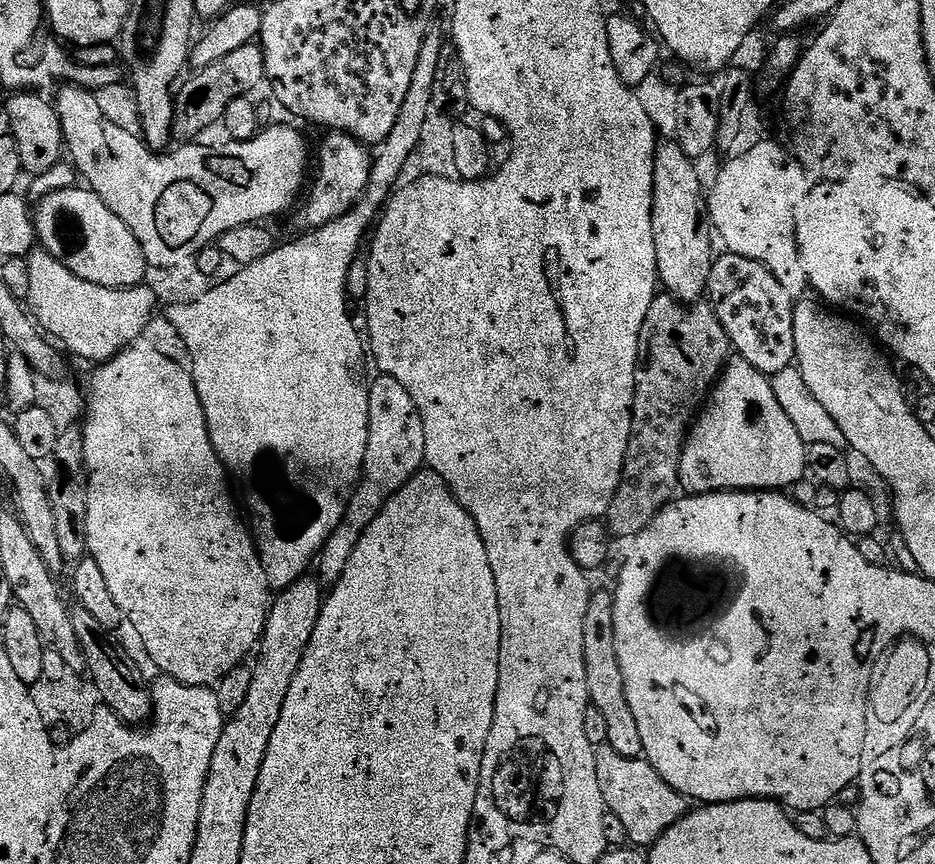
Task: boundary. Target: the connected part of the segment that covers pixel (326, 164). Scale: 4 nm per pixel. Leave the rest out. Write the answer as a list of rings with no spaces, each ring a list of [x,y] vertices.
[[[329,131],[325,136],[328,137],[321,142],[320,153],[317,156],[315,153],[314,156],[314,175],[307,185],[306,195],[299,201],[298,207],[295,209],[295,212],[297,211],[296,224],[300,230],[321,228],[338,218],[342,218],[364,197],[364,191],[370,178],[373,153],[365,145],[359,144],[354,137],[347,136],[345,132]]]

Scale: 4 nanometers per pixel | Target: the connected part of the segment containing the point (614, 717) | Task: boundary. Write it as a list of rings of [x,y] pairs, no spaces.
[[[593,591],[586,606],[586,618],[582,622],[582,654],[586,662],[586,686],[595,696],[601,711],[608,720],[612,744],[625,755],[636,755],[640,751],[640,737],[632,720],[630,702],[626,702],[626,686],[622,686],[622,666],[618,666],[618,646],[614,646],[614,602],[613,593]]]

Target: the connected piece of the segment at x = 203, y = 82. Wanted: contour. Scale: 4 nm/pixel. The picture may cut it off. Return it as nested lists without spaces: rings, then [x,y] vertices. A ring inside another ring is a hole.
[[[250,43],[213,62],[210,66],[197,71],[184,86],[177,91],[174,103],[175,114],[172,116],[172,135],[177,141],[188,142],[214,124],[221,121],[227,106],[234,99],[250,94],[260,82],[265,81],[264,52],[259,45]]]

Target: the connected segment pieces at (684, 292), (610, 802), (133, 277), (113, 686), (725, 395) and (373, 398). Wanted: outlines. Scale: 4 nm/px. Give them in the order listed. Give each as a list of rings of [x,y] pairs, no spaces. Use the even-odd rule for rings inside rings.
[[[675,139],[657,143],[652,195],[656,275],[663,291],[685,306],[693,305],[707,293],[714,259],[714,236],[706,219],[706,188],[700,185],[695,166]]]
[[[603,751],[599,757],[599,775],[598,786],[602,786],[605,809],[619,817],[633,845],[655,844],[666,830],[670,830],[670,826],[674,826],[674,822],[681,820],[689,811],[689,801],[673,790],[654,766],[644,767],[644,764],[622,760],[612,751]]]
[[[73,186],[56,190],[41,197],[37,204],[35,235],[43,251],[62,262],[72,274],[110,289],[139,287],[145,281],[148,264],[141,243],[92,189]]]
[[[76,606],[71,609],[74,622],[74,634],[78,634],[78,642],[82,646],[82,654],[86,658],[86,672],[100,695],[103,707],[109,708],[124,724],[144,726],[152,719],[152,694],[149,685],[144,685],[136,668],[128,664],[128,660],[108,641],[109,633],[90,614],[90,610]]]
[[[733,355],[716,381],[684,441],[680,488],[697,496],[707,492],[788,490],[805,479],[809,445],[778,406],[769,377]]]
[[[380,374],[377,377],[376,381],[371,381],[368,390],[370,418],[364,470],[359,485],[352,494],[352,500],[348,503],[344,521],[337,526],[334,534],[330,534],[318,557],[318,579],[324,586],[336,584],[338,578],[342,578],[342,570],[346,570],[346,562],[350,562],[354,546],[358,546],[362,534],[371,526],[374,518],[380,516],[388,499],[396,495],[410,477],[425,467],[426,434],[418,406],[414,406],[414,398],[410,398],[410,394],[406,394],[406,389],[402,387],[402,382],[392,376]]]

